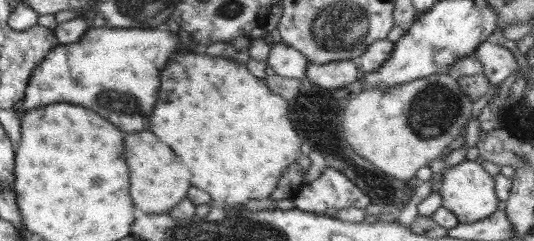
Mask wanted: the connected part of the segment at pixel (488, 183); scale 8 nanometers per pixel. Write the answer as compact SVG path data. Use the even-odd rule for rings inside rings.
M464 160L455 166L447 166L442 171L442 181L439 183L442 207L456 215L459 223L474 223L491 217L498 210L498 196L495 192L495 181L482 165L472 160Z

